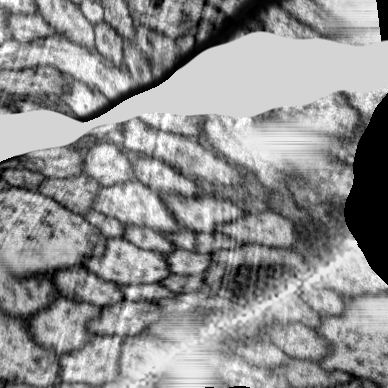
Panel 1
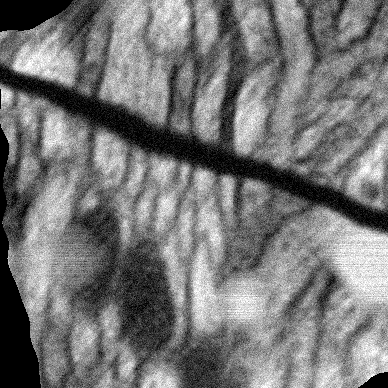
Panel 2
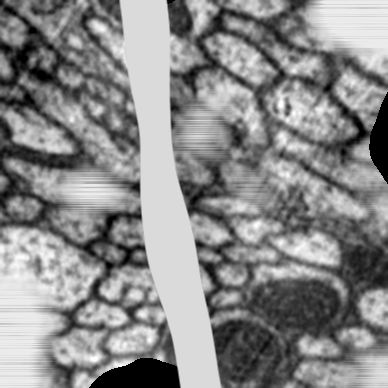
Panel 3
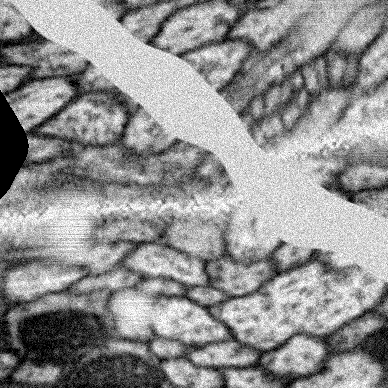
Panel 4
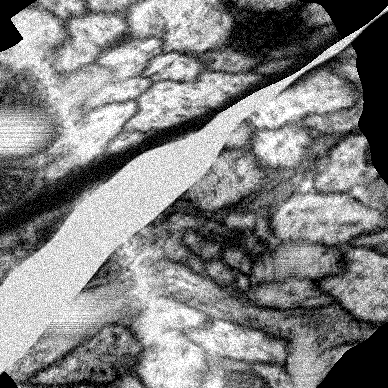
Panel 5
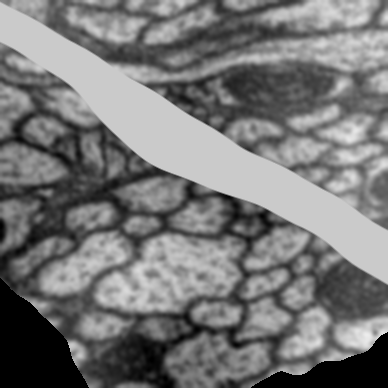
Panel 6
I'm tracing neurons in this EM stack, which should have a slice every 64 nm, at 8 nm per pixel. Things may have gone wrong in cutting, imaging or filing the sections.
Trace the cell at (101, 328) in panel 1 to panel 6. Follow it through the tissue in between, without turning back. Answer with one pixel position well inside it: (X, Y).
(300, 294)

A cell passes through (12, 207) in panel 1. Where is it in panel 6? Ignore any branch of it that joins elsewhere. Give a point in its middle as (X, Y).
(178, 267)

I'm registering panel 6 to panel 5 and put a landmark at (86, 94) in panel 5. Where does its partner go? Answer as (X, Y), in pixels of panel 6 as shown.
(286, 284)

